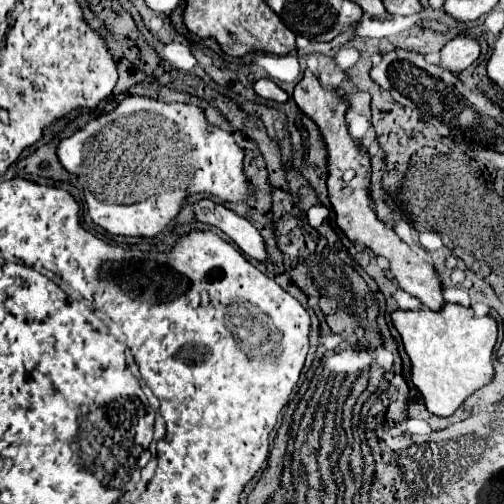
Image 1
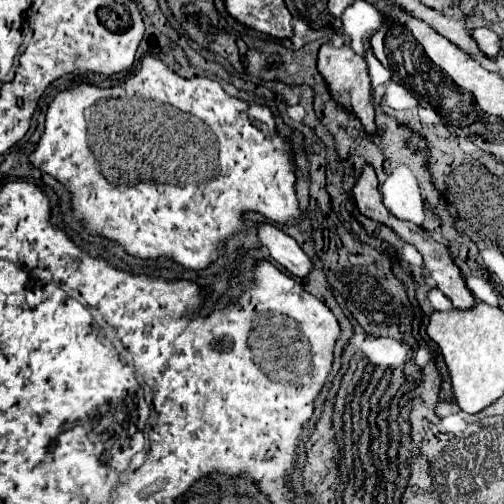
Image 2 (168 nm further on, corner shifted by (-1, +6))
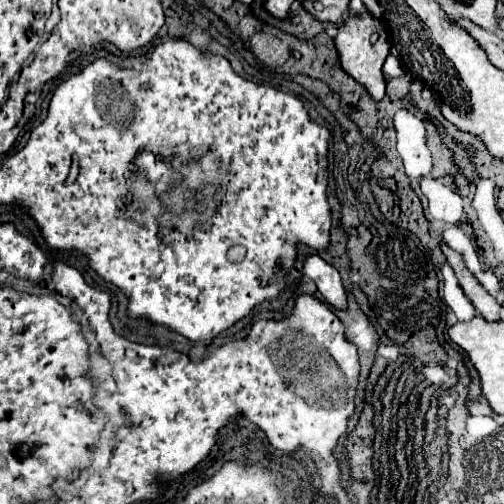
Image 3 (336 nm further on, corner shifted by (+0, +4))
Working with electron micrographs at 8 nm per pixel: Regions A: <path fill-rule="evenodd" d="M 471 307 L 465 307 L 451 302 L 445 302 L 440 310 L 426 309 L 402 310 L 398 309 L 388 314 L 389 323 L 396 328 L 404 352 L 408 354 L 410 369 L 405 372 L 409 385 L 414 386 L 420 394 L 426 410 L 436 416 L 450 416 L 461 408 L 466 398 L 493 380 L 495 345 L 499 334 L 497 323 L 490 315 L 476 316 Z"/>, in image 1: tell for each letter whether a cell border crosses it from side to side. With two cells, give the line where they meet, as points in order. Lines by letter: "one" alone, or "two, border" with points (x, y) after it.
A: one

